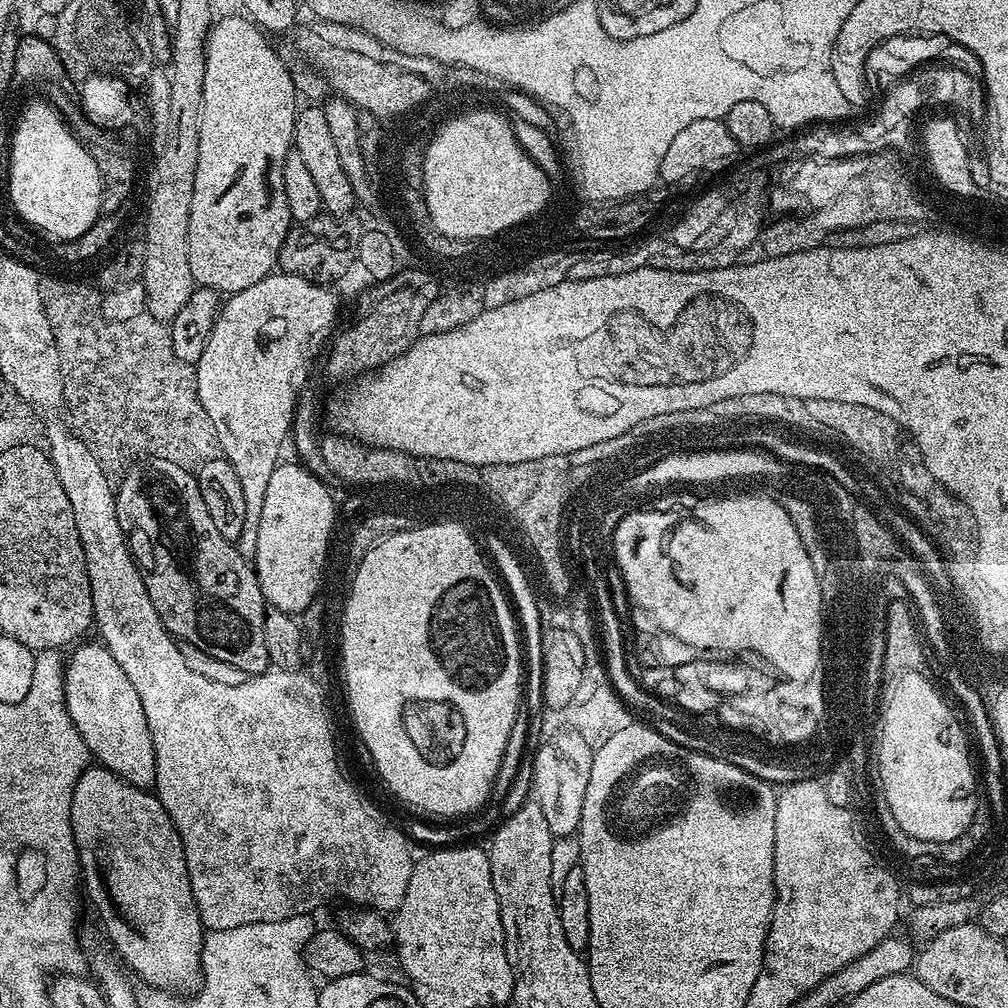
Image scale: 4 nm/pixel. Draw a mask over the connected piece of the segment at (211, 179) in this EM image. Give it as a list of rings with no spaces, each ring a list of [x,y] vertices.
[[[247,15],[224,16],[213,23],[208,32],[206,46],[206,78],[202,82],[202,114],[200,115],[200,133],[198,134],[198,170],[194,174],[194,198],[190,198],[190,274],[193,281],[201,288],[212,288],[219,294],[231,294],[246,290],[246,286],[254,286],[262,278],[271,276],[277,267],[282,250],[282,242],[286,242],[288,231],[294,227],[290,214],[290,202],[286,202],[284,189],[284,159],[293,151],[292,135],[294,122],[298,111],[298,93],[294,82],[290,78],[284,57],[279,51],[272,49],[267,35],[257,25],[248,19]]]

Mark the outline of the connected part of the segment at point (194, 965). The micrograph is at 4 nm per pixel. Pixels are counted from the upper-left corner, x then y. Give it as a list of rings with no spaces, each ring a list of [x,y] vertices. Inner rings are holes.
[[[90,766],[78,778],[74,788],[72,801],[70,802],[70,822],[74,830],[74,842],[76,843],[76,856],[80,859],[80,870],[82,873],[82,888],[92,899],[92,904],[96,907],[96,912],[100,915],[100,920],[104,923],[104,932],[108,935],[108,940],[113,944],[115,955],[131,971],[136,971],[145,981],[149,988],[159,988],[162,992],[170,992],[174,996],[191,997],[199,992],[201,984],[204,982],[204,967],[202,966],[202,946],[204,945],[204,933],[206,931],[198,906],[194,902],[194,890],[190,886],[190,874],[186,870],[186,850],[182,846],[182,838],[170,822],[170,814],[166,814],[166,806],[156,797],[155,791],[139,788],[114,774],[108,768]]]

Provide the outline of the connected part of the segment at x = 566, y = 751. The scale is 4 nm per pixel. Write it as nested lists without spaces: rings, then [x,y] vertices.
[[[583,731],[556,732],[536,752],[536,761],[532,764],[532,788],[536,791],[534,803],[542,806],[542,815],[550,826],[553,837],[572,838],[580,831],[582,802],[586,798],[586,782],[590,782],[593,745],[588,745],[589,737]]]

